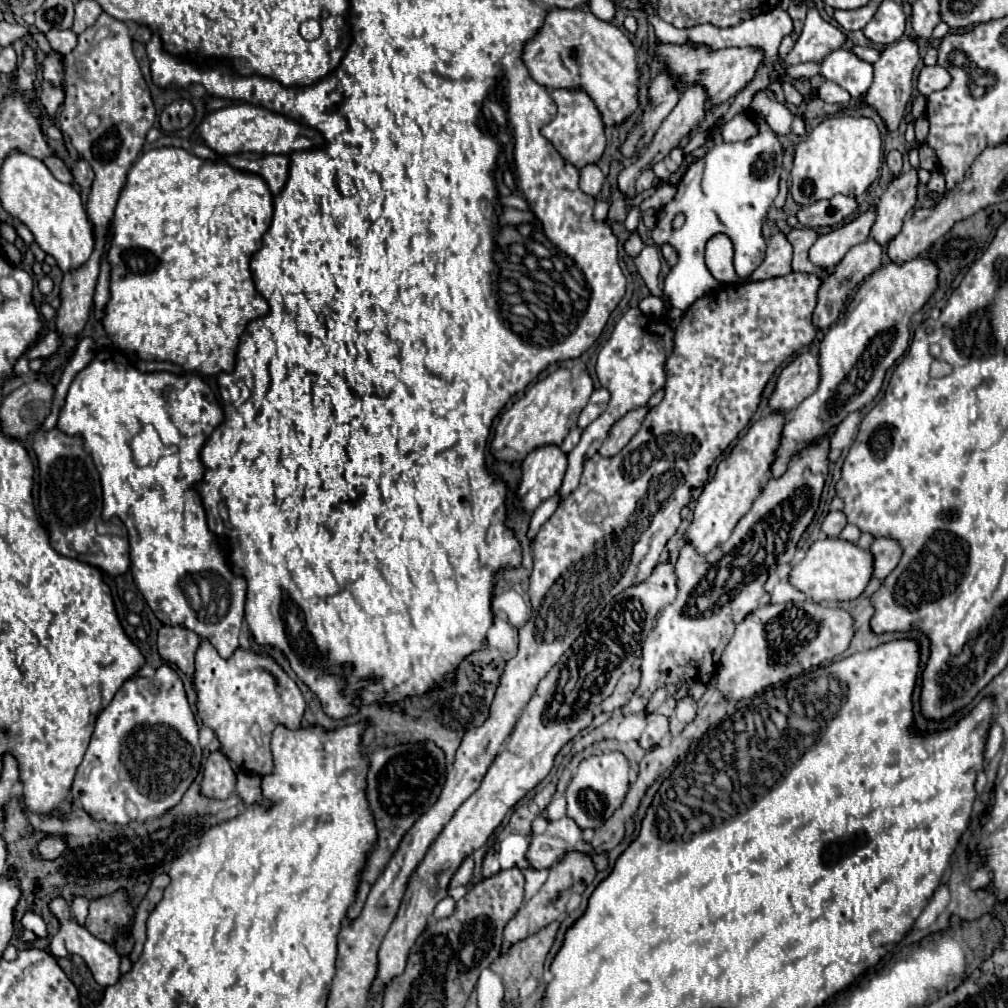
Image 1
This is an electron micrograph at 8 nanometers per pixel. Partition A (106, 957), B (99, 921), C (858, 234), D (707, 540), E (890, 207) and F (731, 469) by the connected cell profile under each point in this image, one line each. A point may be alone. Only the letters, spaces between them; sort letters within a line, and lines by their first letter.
A
B
C
D F
E

